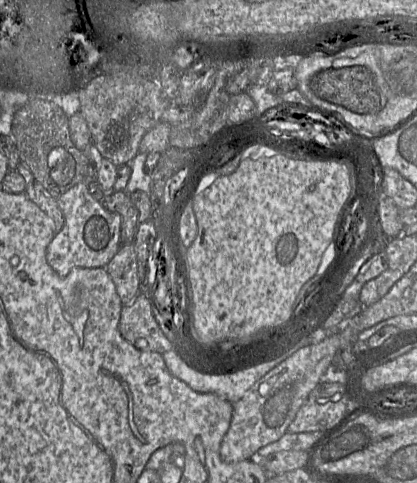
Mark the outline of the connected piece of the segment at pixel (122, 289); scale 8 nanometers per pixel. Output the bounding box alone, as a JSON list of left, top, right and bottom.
[106,243,141,305]

